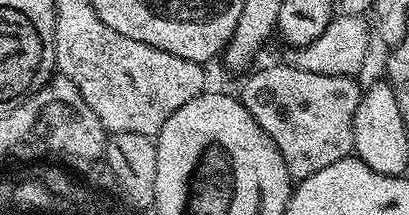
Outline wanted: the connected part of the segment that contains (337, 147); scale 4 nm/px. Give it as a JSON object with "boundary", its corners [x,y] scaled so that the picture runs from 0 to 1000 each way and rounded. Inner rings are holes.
{"boundary":[[[716,298],[650,307],[643,326],[628,326],[594,391],[587,470],[601,488],[606,521],[616,521],[626,577],[636,577],[636,595],[665,633],[675,688],[685,688],[685,726],[694,726],[711,833],[751,828],[782,800],[782,781],[802,781],[802,763],[858,730],[866,693],[866,544],[888,428],[888,405],[873,400],[866,386],[873,377],[858,349],[792,353],[782,335],[743,335],[743,316],[724,316]]]}

